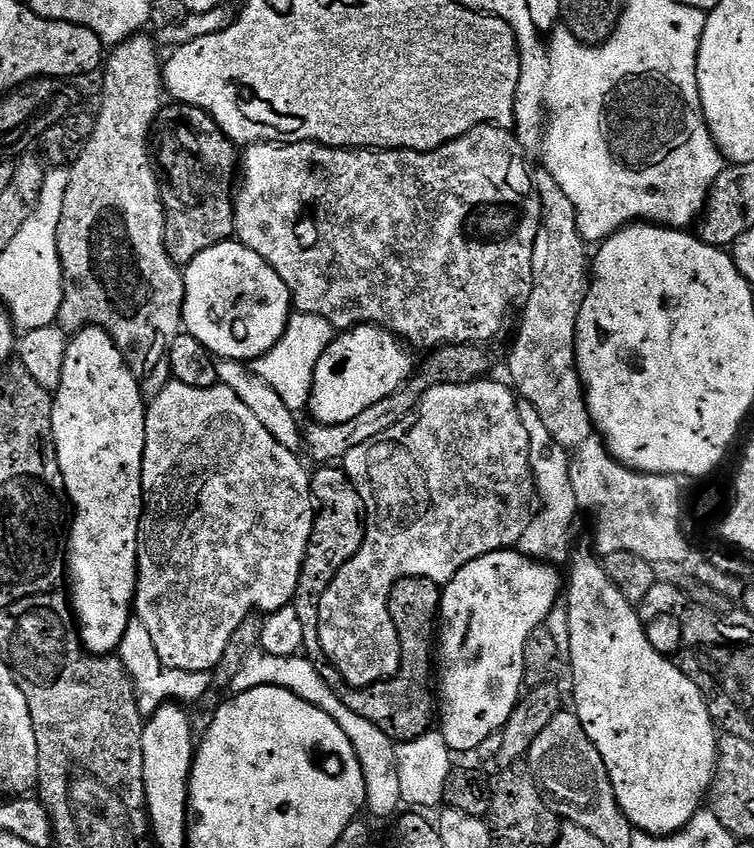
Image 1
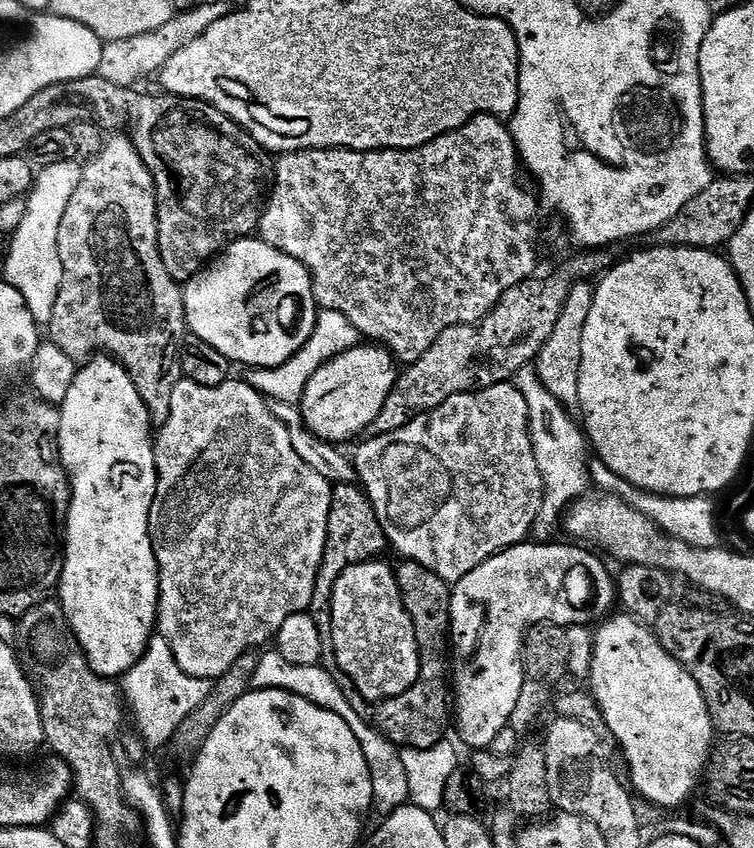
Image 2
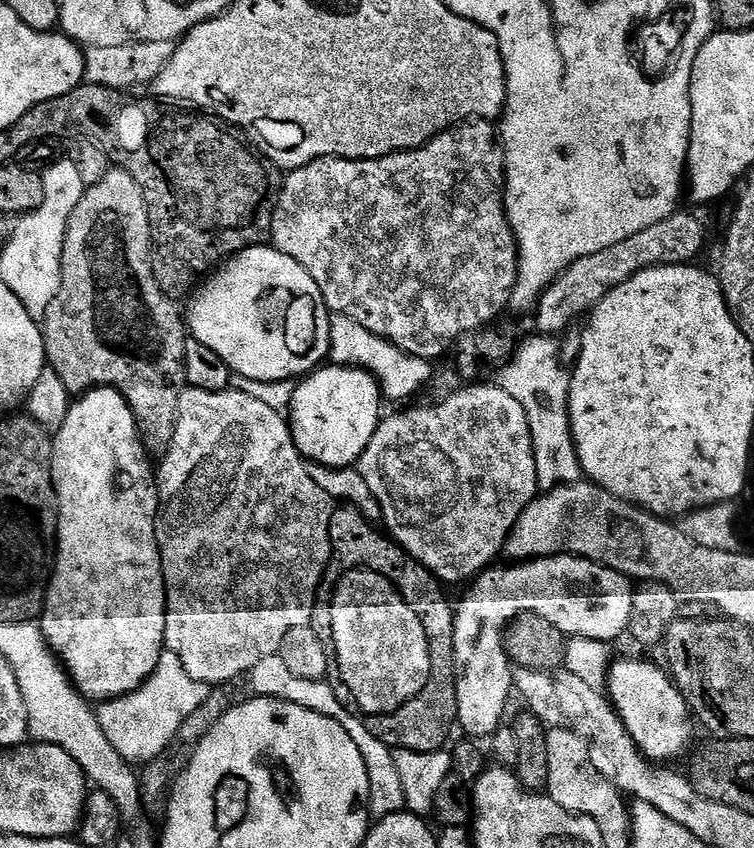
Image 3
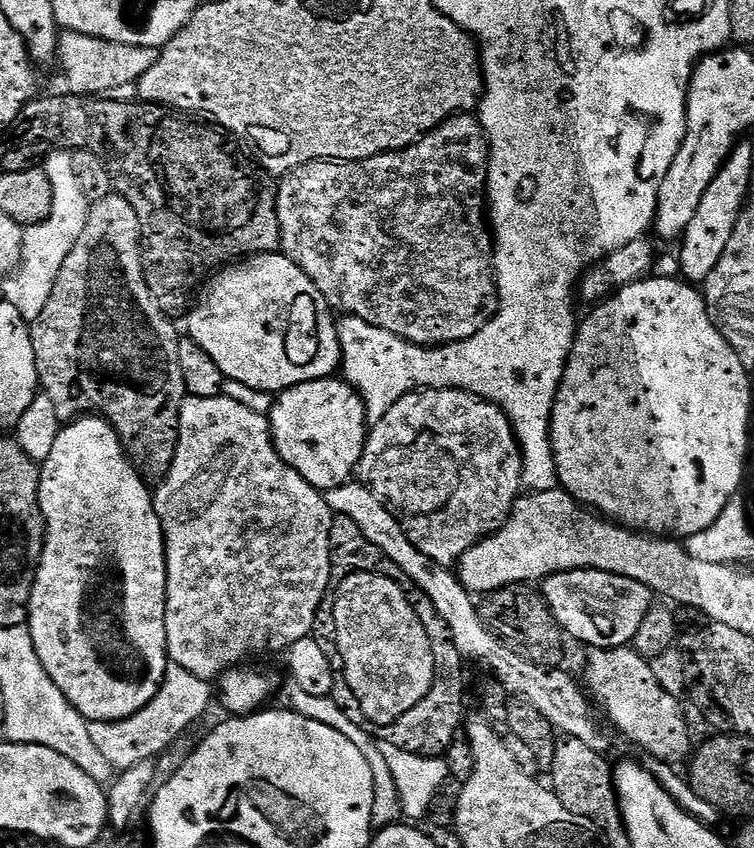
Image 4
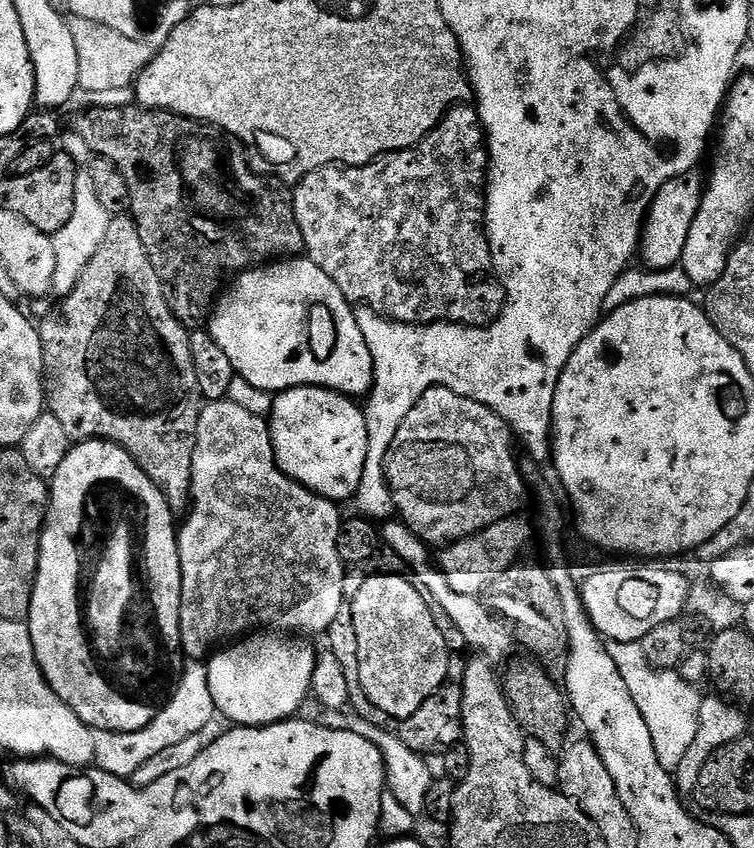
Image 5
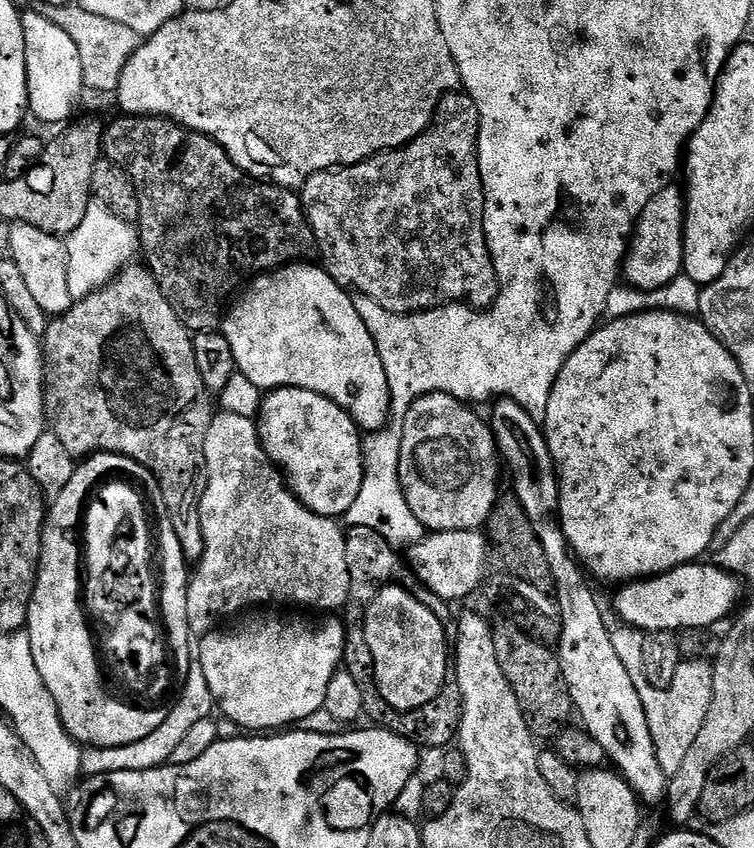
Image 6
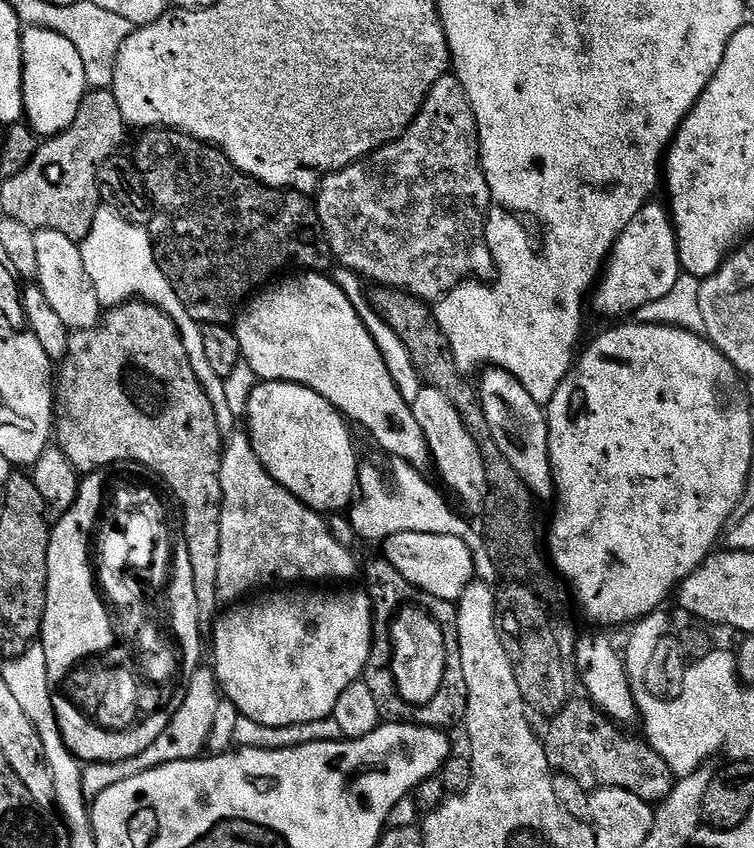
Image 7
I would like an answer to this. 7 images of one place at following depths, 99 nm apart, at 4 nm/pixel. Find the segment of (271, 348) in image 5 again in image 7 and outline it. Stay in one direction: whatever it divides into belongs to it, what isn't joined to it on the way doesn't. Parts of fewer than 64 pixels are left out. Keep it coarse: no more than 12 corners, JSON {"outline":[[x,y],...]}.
{"outline":[[324,274],[239,313],[243,363],[314,390],[416,466],[424,437]]}

